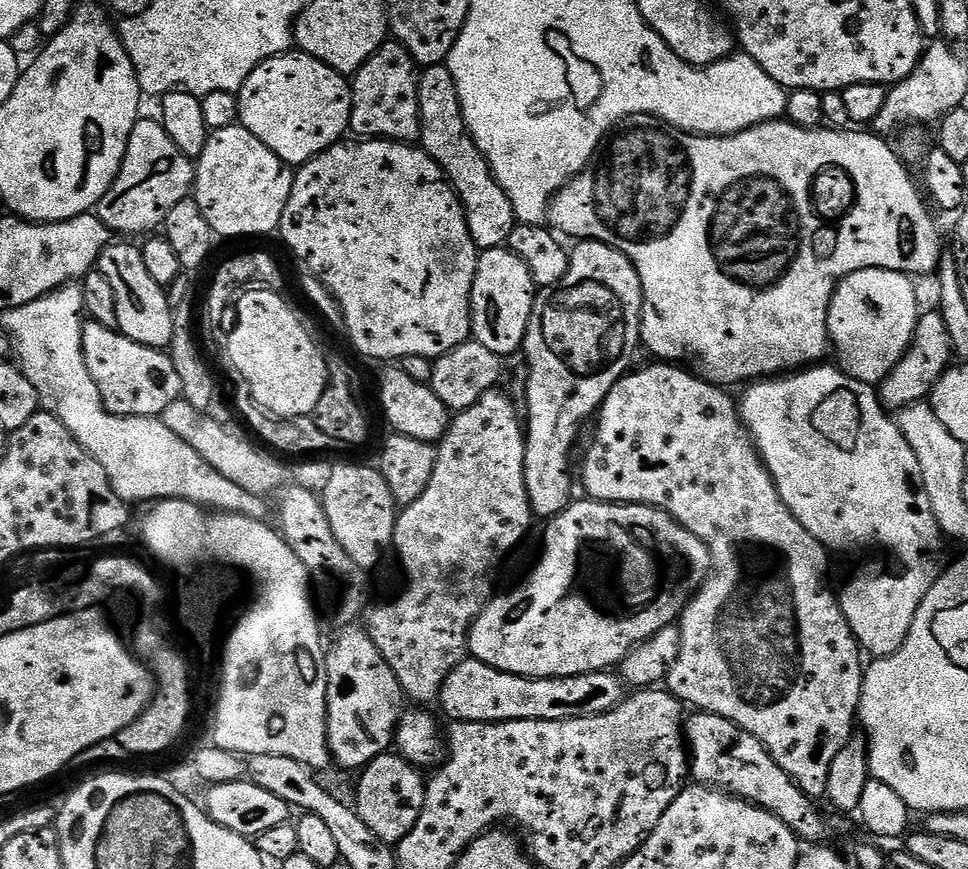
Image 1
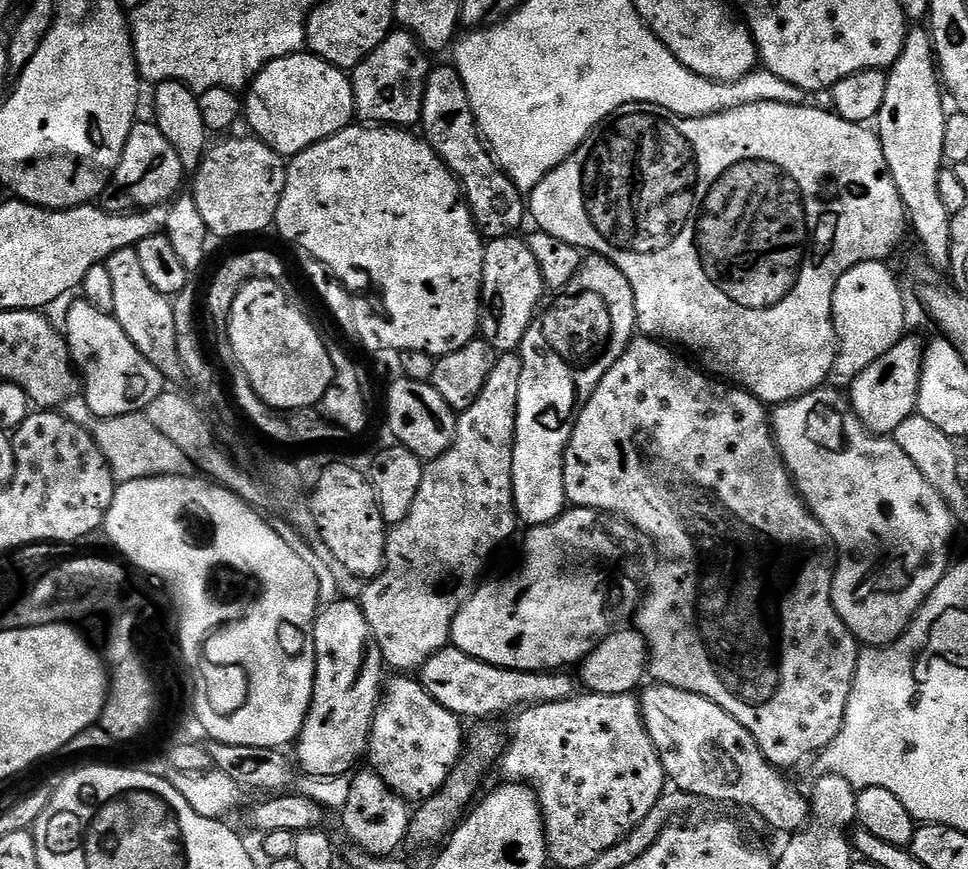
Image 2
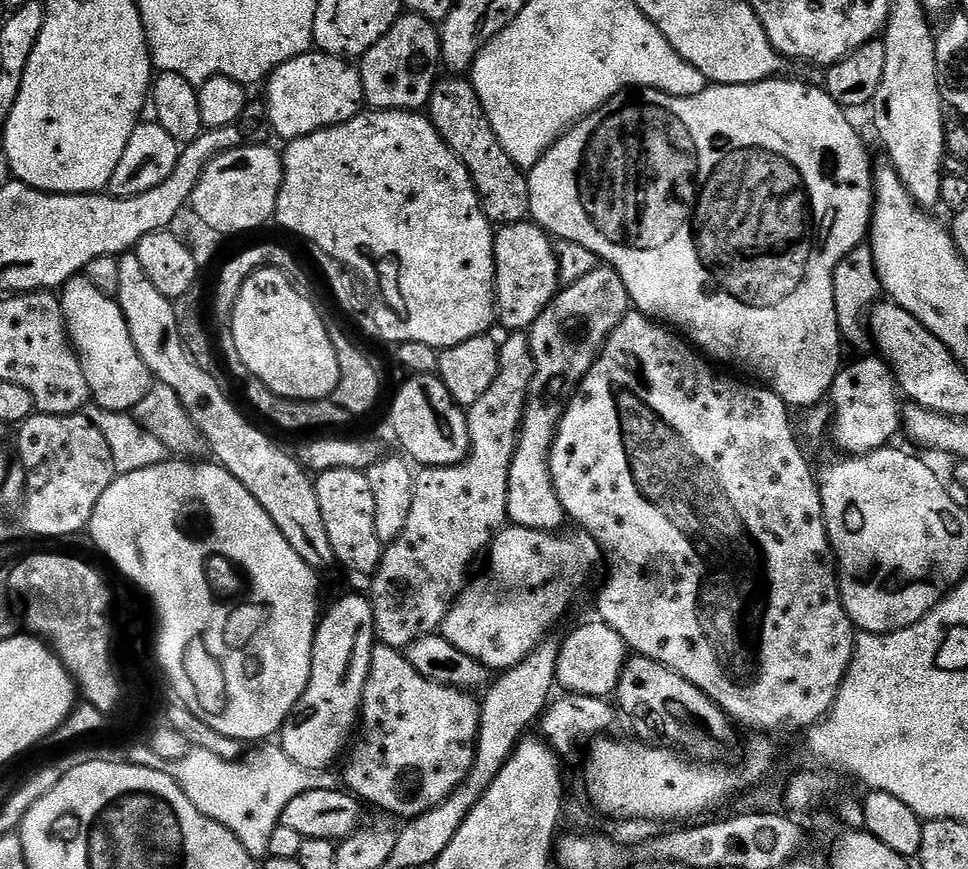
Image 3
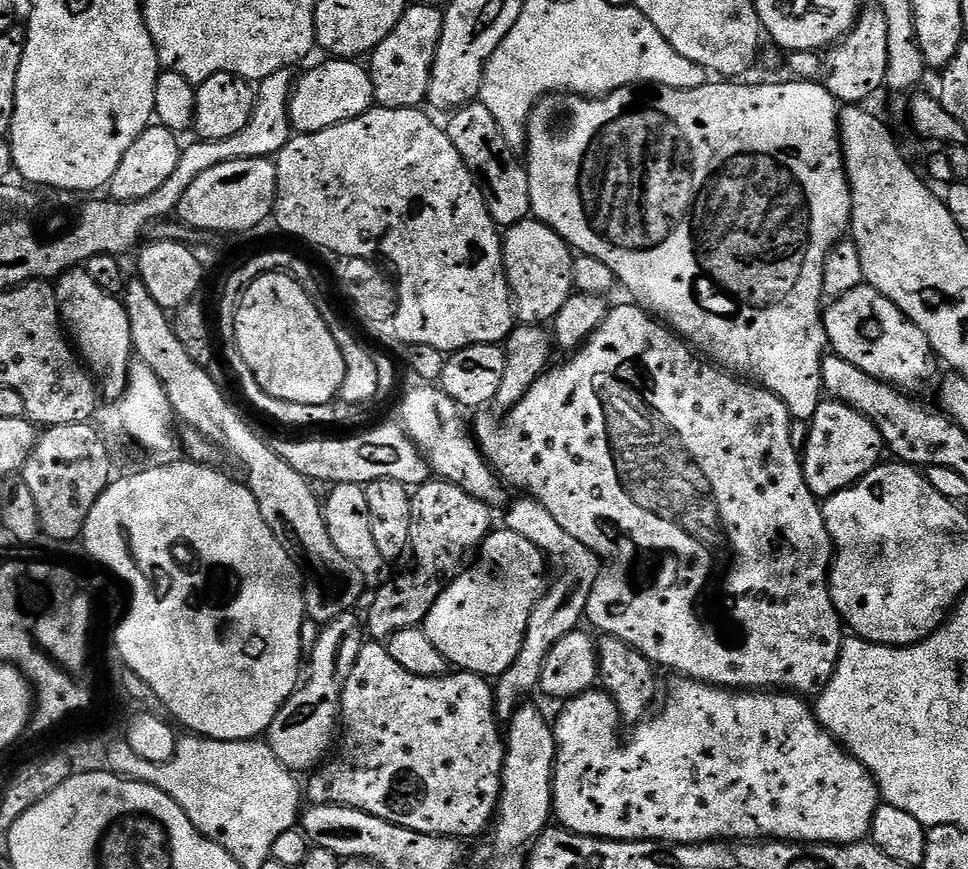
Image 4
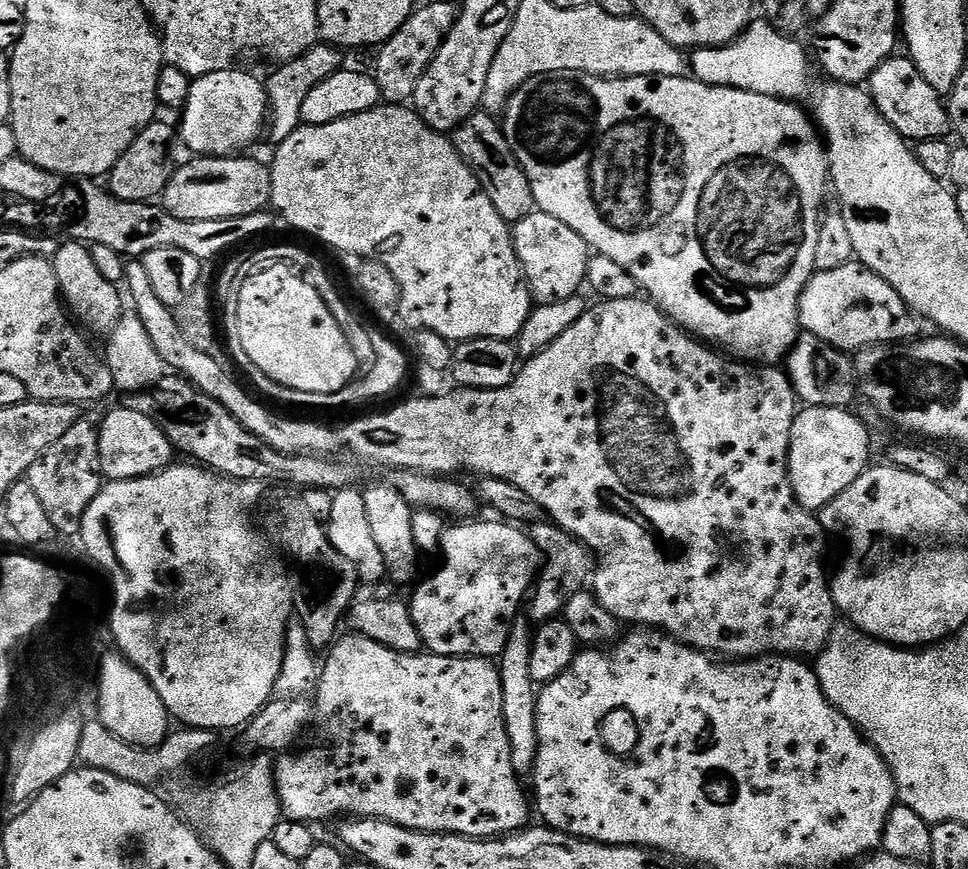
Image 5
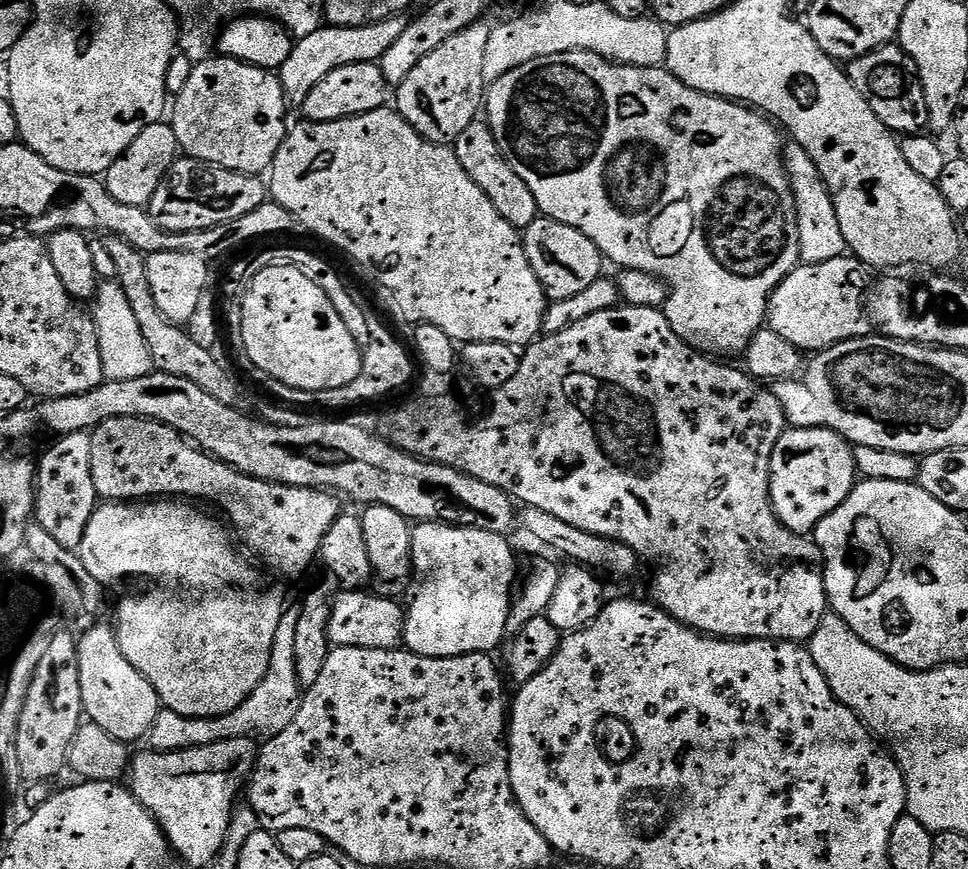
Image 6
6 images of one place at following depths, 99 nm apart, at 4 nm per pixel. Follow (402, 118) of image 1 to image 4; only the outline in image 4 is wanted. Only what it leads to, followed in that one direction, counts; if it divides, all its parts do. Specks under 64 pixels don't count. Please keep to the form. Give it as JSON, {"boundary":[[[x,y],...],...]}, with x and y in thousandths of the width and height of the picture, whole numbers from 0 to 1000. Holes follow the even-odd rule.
{"boundary":[[[436,2],[423,3],[407,35],[382,62],[386,116],[394,124],[434,124],[441,116],[446,72],[459,33],[459,14]]]}

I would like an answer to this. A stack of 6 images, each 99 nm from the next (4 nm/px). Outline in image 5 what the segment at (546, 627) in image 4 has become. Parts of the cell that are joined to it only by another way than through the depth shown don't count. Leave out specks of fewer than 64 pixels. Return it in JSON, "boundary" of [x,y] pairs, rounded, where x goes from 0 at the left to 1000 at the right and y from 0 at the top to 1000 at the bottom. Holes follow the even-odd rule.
{"boundary":[[[568,601],[552,603],[548,610],[548,620],[554,627],[555,636],[560,641],[560,652],[557,655],[556,666],[548,686],[548,695],[550,690],[548,709],[554,716],[570,716],[582,705],[589,688],[604,680],[606,672],[603,671],[606,667],[608,671],[613,666],[614,640],[589,613],[581,611]]]}

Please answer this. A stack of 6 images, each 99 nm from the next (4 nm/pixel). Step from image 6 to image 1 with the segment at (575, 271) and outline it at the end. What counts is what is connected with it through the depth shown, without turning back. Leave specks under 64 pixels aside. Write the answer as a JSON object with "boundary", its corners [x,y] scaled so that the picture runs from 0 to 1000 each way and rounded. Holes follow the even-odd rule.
{"boundary":[[[523,283],[502,285],[495,291],[488,330],[488,381],[487,390],[493,391],[510,409],[524,412],[541,399],[541,386],[545,379],[545,367],[552,357],[555,329],[548,311],[535,292]]]}

